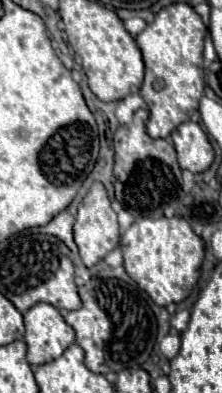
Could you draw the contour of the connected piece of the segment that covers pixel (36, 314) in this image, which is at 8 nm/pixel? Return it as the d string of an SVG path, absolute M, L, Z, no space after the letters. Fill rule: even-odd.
M37 303L25 317L25 343L27 361L31 365L43 365L63 355L63 351L75 343L75 331L65 323L61 313L49 303Z

